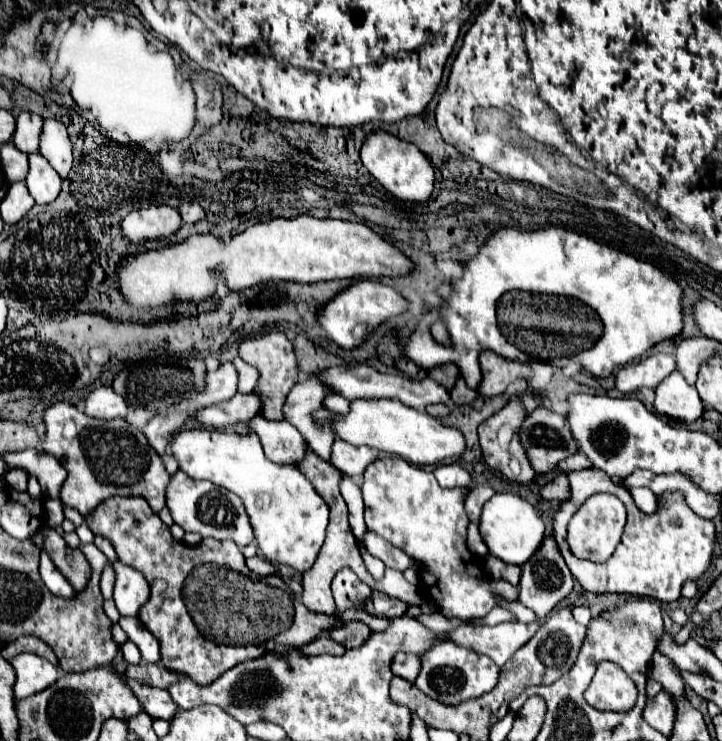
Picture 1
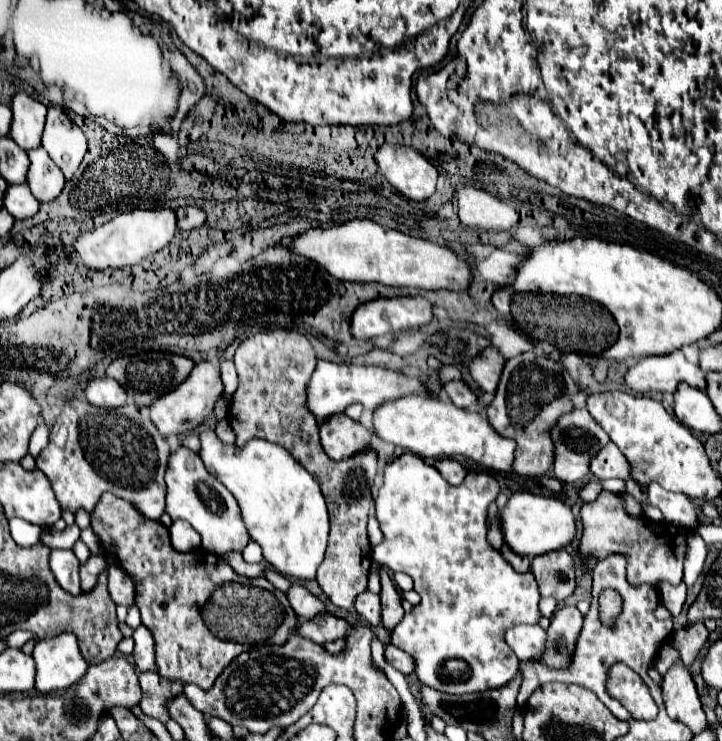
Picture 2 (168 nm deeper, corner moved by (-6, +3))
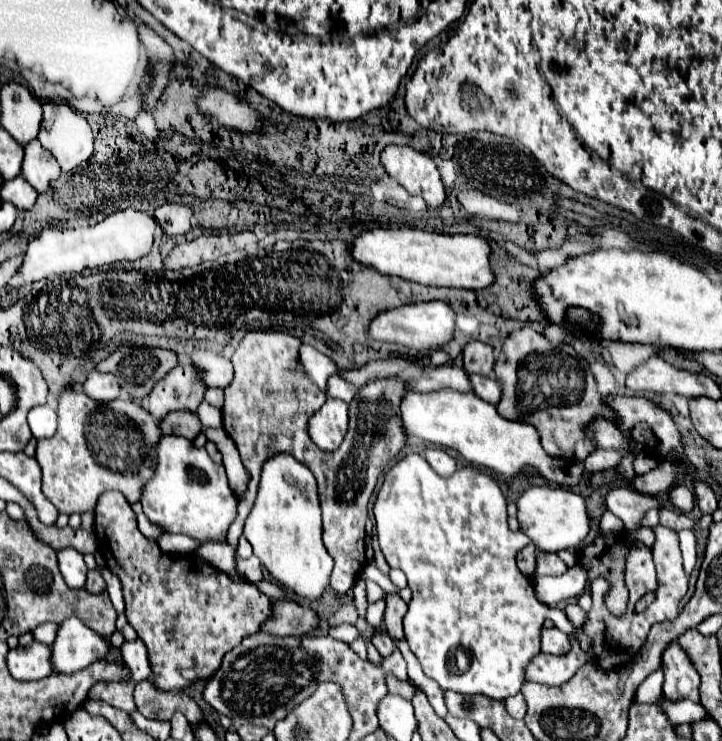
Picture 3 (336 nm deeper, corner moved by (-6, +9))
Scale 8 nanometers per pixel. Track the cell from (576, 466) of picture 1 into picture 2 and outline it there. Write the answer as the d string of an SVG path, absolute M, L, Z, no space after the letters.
M608 442L604 446L604 450L600 450L600 454L596 458L592 458L590 470L600 480L606 480L606 478L628 480L630 478L630 474L628 474L628 460L618 450L618 446L612 444L612 442Z

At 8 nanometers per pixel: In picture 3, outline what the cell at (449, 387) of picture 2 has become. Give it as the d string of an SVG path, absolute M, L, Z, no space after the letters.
M470 374L470 386L472 386L472 392L490 402L490 404L498 404L500 400L500 384L494 376L476 376L476 374Z

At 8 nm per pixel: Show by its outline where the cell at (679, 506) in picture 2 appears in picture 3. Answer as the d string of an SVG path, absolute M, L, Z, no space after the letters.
M610 488L606 494L606 506L614 512L626 530L638 530L642 518L650 508L662 508L662 502L654 496L642 494L634 488Z

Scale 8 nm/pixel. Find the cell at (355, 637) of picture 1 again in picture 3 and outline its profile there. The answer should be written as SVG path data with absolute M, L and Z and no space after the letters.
M274 600L272 604L274 614L262 626L264 632L276 636L304 636L320 626L318 614L308 606L300 606L292 600Z

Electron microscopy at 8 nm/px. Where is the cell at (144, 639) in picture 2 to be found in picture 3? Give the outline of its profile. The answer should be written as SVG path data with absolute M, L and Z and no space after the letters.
M136 638L132 642L124 642L120 652L122 652L124 664L128 664L128 668L132 668L134 682L140 682L150 676L152 670L150 670L150 662L148 662L148 650L140 638Z

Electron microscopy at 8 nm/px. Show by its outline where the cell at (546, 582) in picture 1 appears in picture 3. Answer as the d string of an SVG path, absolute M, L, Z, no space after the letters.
M538 554L536 556L536 574L540 576L560 576L568 566L560 560L558 554Z

